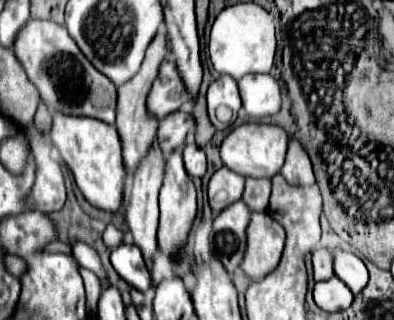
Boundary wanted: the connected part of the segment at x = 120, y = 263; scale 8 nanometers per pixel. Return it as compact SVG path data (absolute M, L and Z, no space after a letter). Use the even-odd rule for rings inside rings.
M120 244L116 250L112 250L110 260L116 272L136 290L144 292L150 286L150 270L146 268L138 246Z

